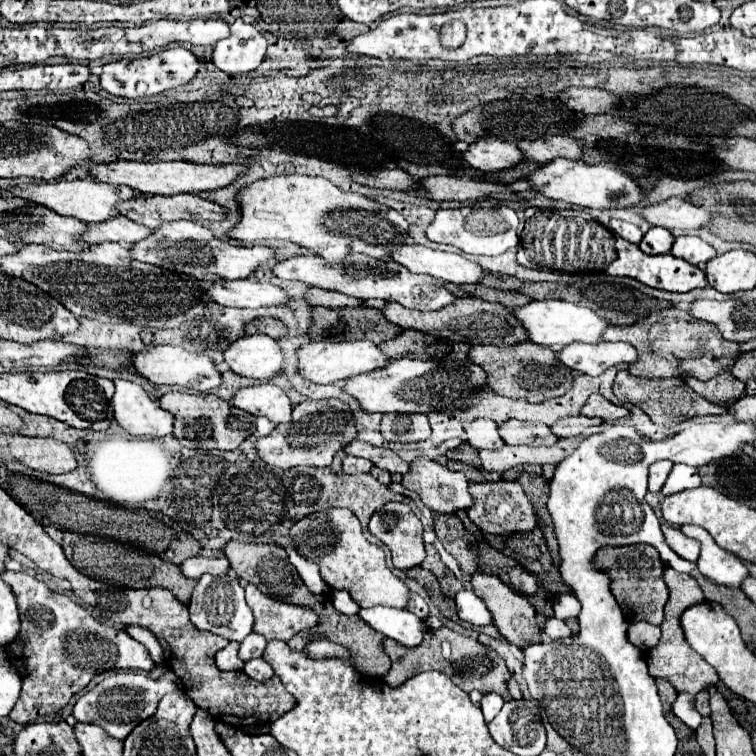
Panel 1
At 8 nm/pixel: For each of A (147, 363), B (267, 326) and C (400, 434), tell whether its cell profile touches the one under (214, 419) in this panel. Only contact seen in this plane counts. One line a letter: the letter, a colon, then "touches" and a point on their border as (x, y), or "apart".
A: touches (192, 391)
B: apart
C: apart

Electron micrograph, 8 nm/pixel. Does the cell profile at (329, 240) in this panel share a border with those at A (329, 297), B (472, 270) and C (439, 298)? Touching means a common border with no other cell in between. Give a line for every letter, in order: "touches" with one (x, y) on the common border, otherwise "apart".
A: apart
B: touches (393, 250)
C: touches (348, 255)

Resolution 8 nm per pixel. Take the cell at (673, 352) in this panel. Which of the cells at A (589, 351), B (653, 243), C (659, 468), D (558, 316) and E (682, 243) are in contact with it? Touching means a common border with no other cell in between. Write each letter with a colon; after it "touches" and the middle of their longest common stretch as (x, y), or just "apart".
A: touches (629, 344)
B: apart
C: apart
D: touches (603, 331)
E: apart

